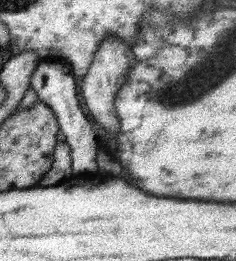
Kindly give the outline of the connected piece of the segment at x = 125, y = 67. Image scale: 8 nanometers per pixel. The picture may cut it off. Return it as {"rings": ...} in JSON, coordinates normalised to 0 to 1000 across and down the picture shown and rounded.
{"rings":[[[453,142],[394,211],[398,226],[373,261],[364,287],[347,295],[339,326],[339,364],[356,379],[356,402],[407,479],[424,479],[449,510],[492,517],[504,506],[504,456],[492,448],[483,383],[492,352],[517,333],[538,307],[534,284],[559,257],[568,215],[551,176],[508,157],[496,142]]]}

